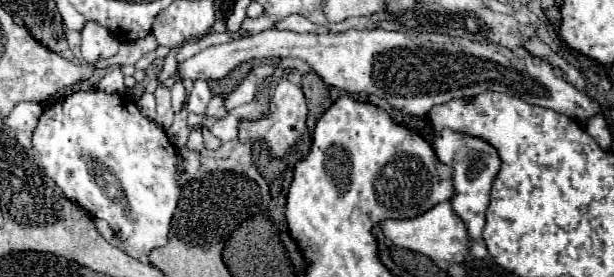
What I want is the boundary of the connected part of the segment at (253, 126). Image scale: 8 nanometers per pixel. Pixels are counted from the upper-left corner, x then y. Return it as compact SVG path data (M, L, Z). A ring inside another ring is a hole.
M281 79L275 87L275 95L271 101L271 113L263 121L243 121L239 127L239 139L241 141L263 139L267 147L271 149L271 155L281 157L287 153L289 147L293 147L299 141L301 133L305 131L305 121L307 121L307 103L305 103L301 87Z

